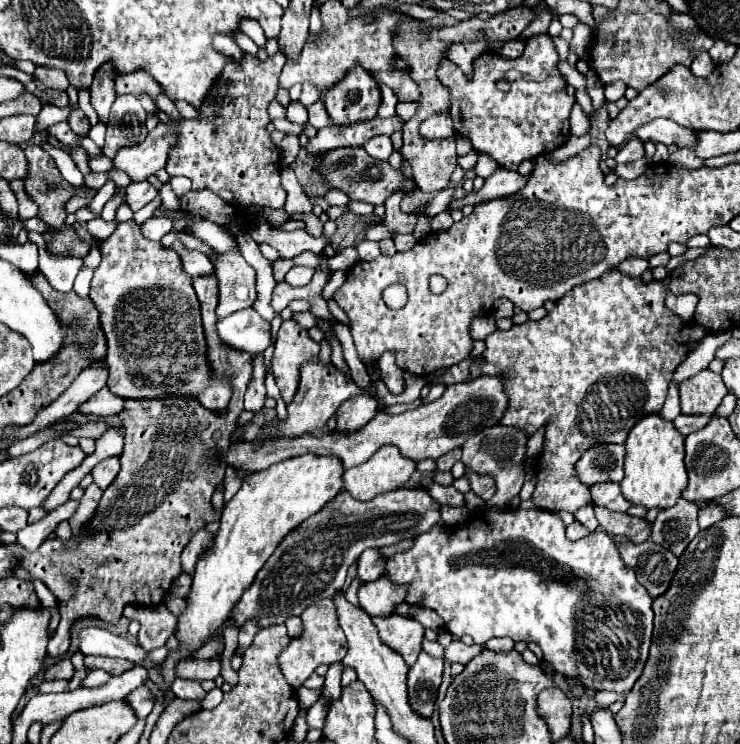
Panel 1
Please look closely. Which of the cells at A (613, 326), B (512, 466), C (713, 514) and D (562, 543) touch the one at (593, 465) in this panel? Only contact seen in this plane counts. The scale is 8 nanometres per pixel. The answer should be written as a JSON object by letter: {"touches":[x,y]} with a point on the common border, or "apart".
{"A":{"touches":[583,454]},"B":"apart","C":"apart","D":"apart"}

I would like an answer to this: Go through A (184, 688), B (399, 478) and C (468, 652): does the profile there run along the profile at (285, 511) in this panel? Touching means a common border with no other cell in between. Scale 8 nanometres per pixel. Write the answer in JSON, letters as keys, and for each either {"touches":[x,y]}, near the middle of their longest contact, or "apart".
{"A":{"touches":[186,678]},"B":{"touches":[343,478]},"C":"apart"}

